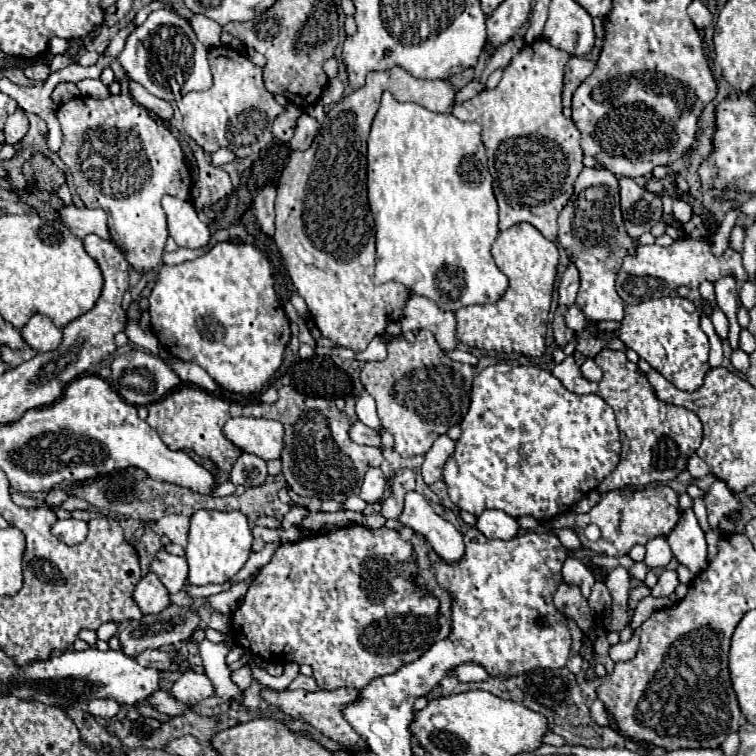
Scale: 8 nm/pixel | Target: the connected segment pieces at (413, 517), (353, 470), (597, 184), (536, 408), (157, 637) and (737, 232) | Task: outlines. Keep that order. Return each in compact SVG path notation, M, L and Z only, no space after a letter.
M416 491L406 493L404 513L400 515L400 521L406 527L412 527L414 531L424 533L430 547L436 549L442 559L454 563L462 557L464 541L460 531L450 521L436 515L430 503L420 493Z
M280 387L276 403L248 405L242 409L242 415L276 419L284 425L284 449L280 455L282 475L298 495L318 497L322 501L344 501L358 495L364 473L384 461L380 447L358 445L348 437L350 419L334 405L332 399L314 399L294 391L292 387Z
M604 167L584 169L574 185L574 195L568 207L558 215L558 239L570 261L578 267L580 289L576 295L578 309L590 321L622 321L624 301L616 291L616 273L624 257L634 255L638 241L624 229L620 211L618 179Z
M498 363L482 369L474 377L470 407L460 425L462 437L456 441L458 451L446 461L442 477L452 503L476 517L486 509L500 509L512 517L530 515L540 521L552 519L572 509L576 501L598 487L620 461L622 445L612 407L598 395L568 391L550 371L540 367Z
M170 605L166 611L158 613L156 619L154 615L144 615L140 621L126 621L120 625L120 649L124 655L136 659L140 653L144 653L146 649L160 649L164 645L172 645L176 641L186 641L194 627L198 625L198 615L192 611L192 607L178 607L178 605Z
M734 225L732 233L730 233L730 247L740 253L740 251L742 251L744 237L746 237L746 227L744 227L744 225Z

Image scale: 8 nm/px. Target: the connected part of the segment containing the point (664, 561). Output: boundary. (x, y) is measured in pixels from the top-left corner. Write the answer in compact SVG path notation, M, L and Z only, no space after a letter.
M654 537L646 543L646 557L644 563L646 567L666 567L672 559L672 549L664 537Z

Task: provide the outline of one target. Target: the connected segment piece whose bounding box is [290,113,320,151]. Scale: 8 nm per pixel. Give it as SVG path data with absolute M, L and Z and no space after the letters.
M304 113L304 115L298 119L296 133L294 133L294 137L290 139L290 147L292 147L292 149L300 149L300 151L308 149L310 143L312 143L312 139L314 139L314 135L316 135L316 131L318 131L318 127L320 127L320 123L318 123L314 117L310 117L310 115Z

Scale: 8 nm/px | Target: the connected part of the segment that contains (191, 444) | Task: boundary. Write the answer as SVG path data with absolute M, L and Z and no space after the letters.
M182 385L172 393L164 395L160 401L148 405L148 419L146 423L156 429L160 439L170 449L190 449L200 457L212 459L222 471L230 471L242 451L224 437L222 427L230 419L230 405L224 399L214 397L192 385Z

